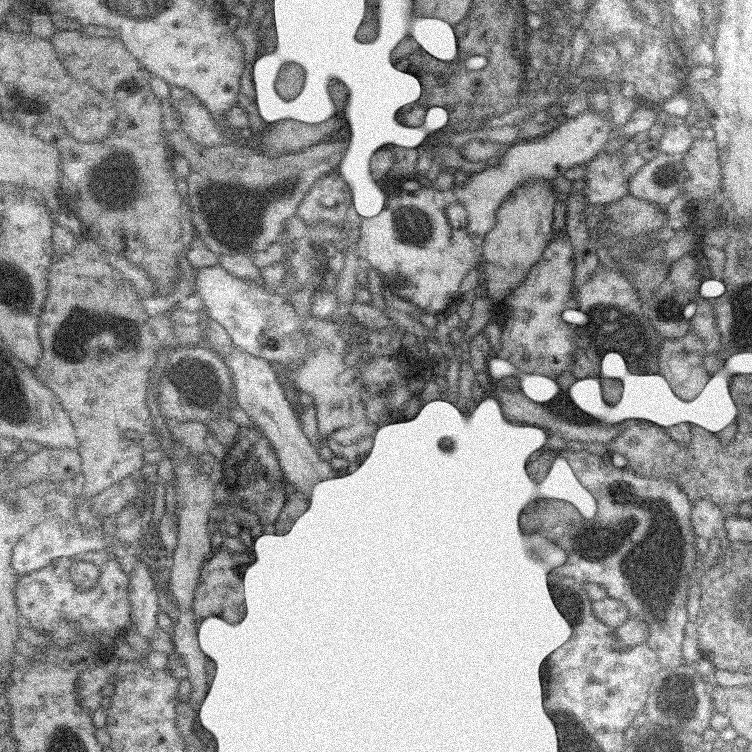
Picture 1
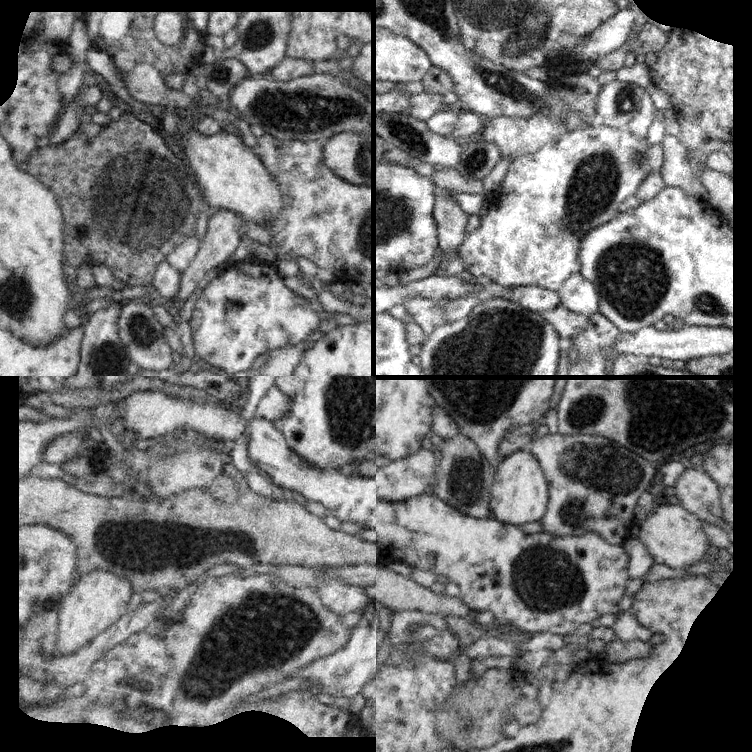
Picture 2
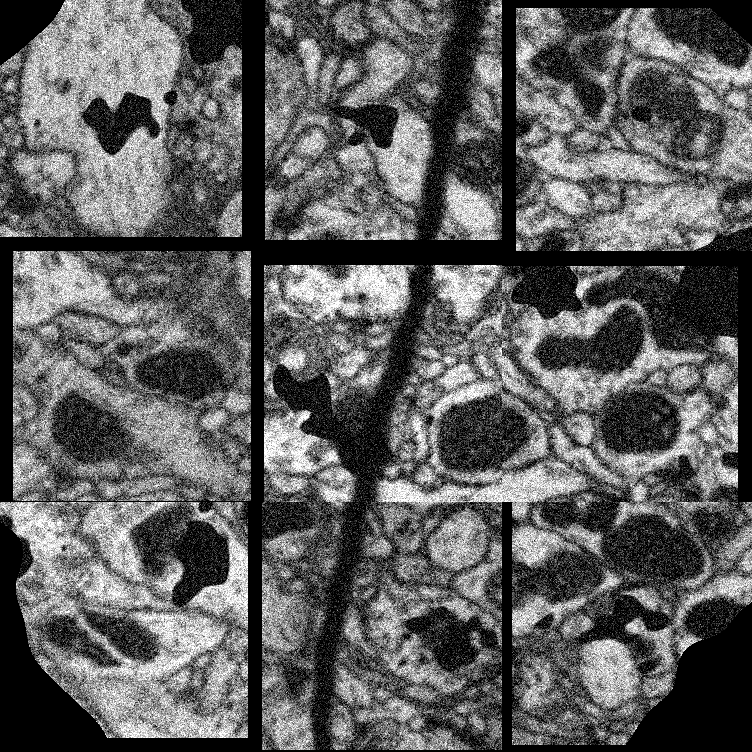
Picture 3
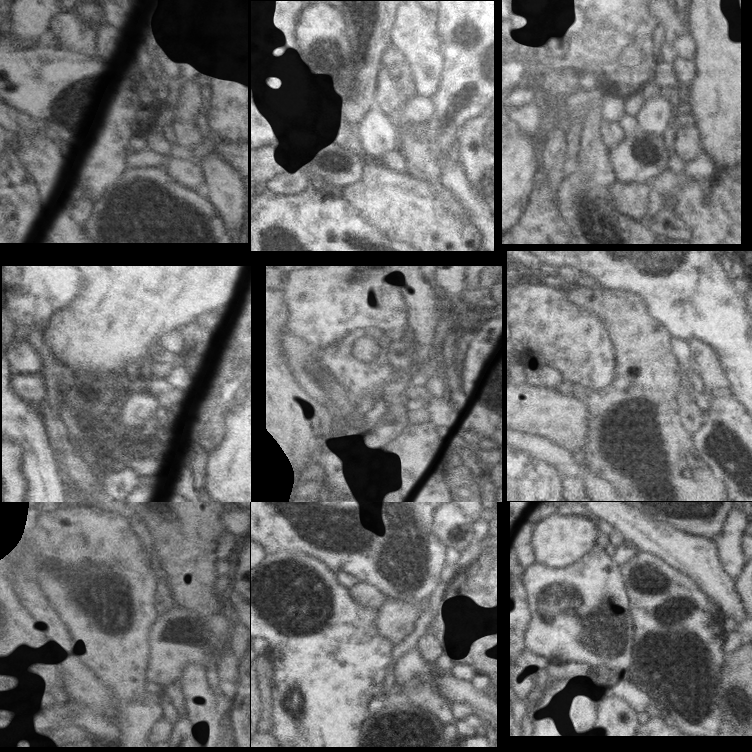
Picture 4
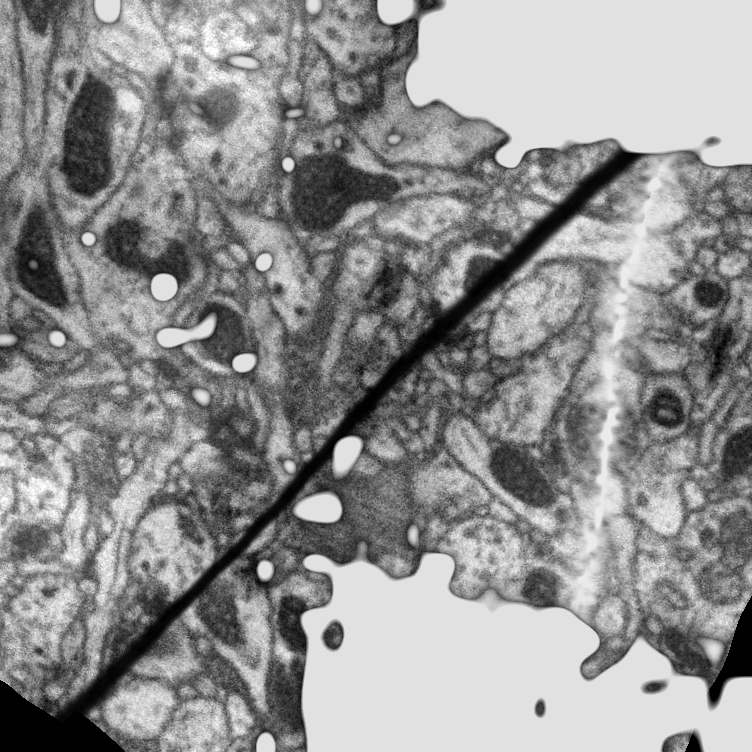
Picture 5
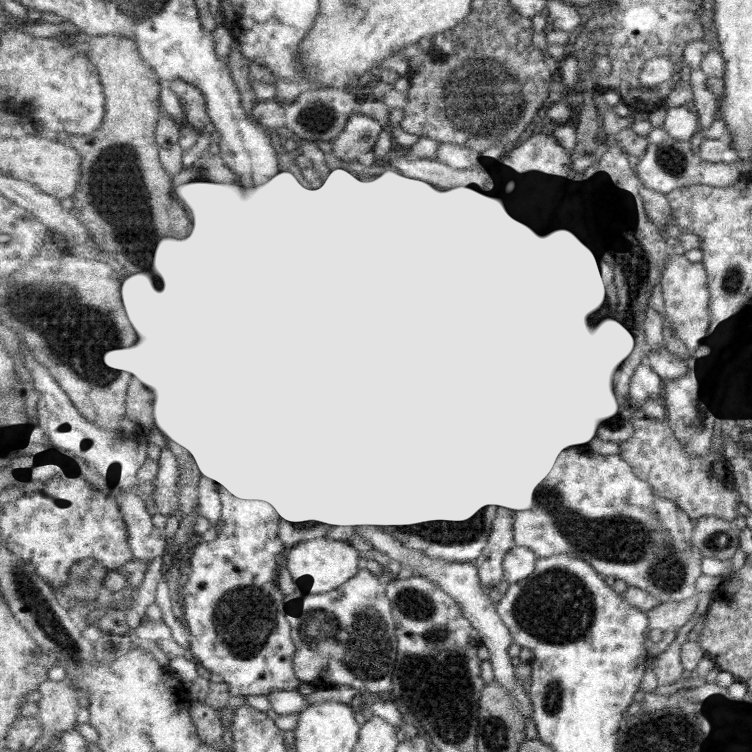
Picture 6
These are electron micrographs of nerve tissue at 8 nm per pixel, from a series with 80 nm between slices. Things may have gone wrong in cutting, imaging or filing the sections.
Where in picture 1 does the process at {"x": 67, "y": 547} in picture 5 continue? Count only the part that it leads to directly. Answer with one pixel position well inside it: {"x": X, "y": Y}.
{"x": 146, "y": 608}

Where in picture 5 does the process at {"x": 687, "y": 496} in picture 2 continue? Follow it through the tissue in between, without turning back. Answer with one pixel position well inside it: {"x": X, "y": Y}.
{"x": 200, "y": 733}

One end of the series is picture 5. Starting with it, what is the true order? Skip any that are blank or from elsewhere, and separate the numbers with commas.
5, 1, 3, 4, 6, 2

